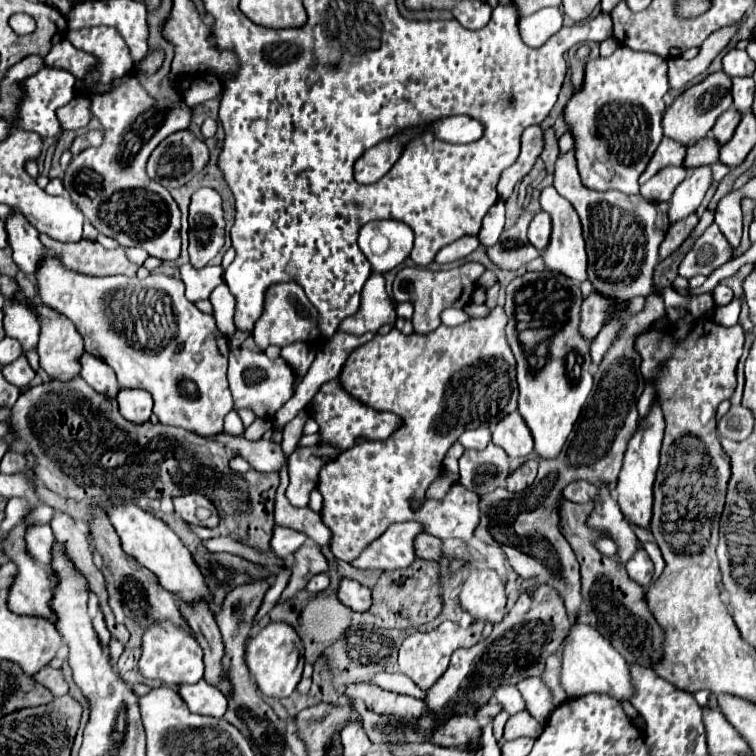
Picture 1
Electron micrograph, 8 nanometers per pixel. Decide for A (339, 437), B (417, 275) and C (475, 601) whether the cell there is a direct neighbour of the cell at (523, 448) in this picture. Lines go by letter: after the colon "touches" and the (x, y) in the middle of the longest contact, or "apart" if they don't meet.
A: touches (503, 417)
B: apart
C: apart

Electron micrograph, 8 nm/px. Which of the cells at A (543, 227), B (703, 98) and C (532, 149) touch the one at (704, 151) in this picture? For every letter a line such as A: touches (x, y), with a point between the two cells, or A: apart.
A: apart
B: touches (697, 141)
C: apart

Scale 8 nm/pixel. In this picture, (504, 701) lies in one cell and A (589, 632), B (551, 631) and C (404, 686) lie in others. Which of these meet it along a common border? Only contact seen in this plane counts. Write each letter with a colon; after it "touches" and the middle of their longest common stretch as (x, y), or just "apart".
A: apart
B: touches (497, 687)
C: apart

